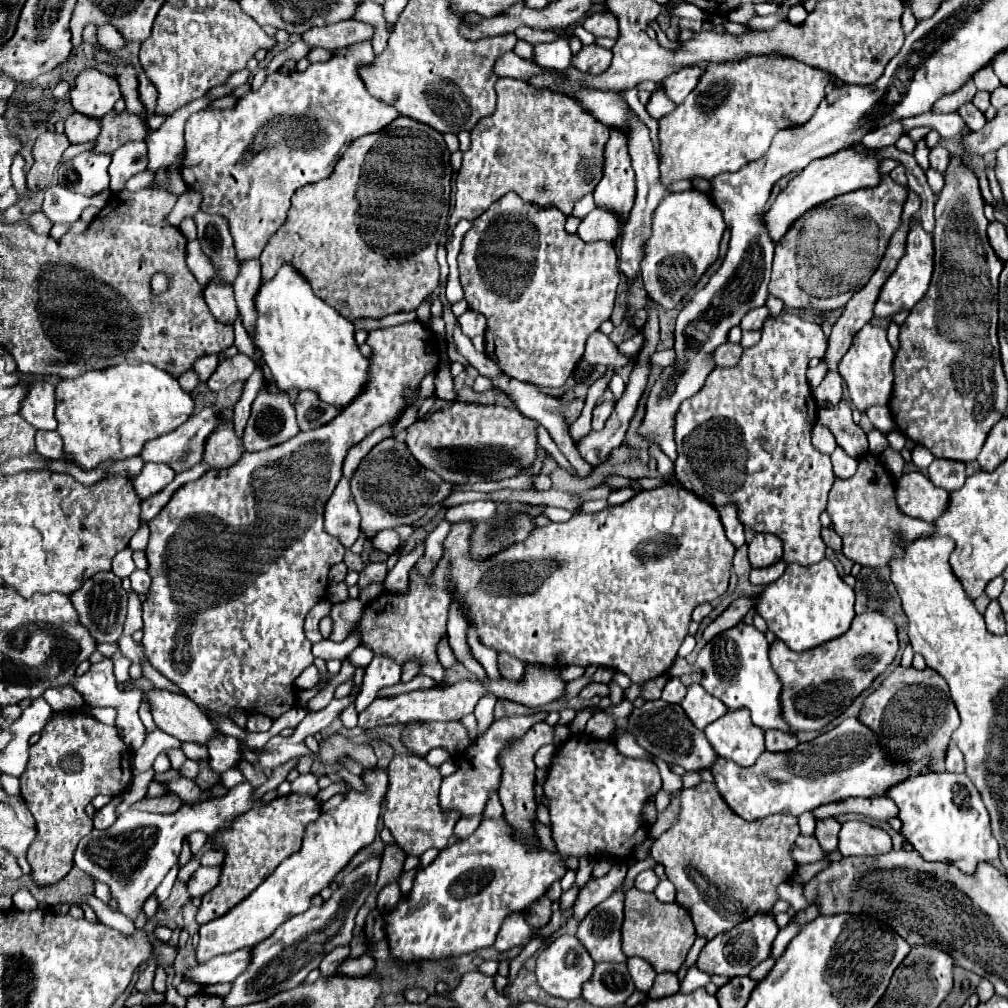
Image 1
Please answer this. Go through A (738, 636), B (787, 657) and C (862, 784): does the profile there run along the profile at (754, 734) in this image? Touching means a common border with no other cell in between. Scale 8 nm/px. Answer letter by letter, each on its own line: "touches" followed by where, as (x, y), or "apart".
A: touches (749, 717)
B: apart
C: touches (741, 765)

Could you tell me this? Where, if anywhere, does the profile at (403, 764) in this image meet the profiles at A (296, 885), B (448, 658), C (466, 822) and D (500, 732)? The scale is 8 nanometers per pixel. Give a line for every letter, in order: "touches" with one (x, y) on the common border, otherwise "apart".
A: touches (387, 783)
B: apart
C: touches (454, 826)
D: touches (441, 805)

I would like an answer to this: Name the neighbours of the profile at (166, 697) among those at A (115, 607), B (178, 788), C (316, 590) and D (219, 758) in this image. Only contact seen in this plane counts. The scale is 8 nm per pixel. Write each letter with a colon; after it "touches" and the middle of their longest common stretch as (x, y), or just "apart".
A: apart
B: apart
C: touches (192, 701)
D: touches (210, 738)

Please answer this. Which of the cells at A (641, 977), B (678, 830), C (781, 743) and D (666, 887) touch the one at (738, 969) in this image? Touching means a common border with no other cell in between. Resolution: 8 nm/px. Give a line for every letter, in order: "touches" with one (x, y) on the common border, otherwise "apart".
A: apart
B: touches (739, 923)
C: apart
D: apart

